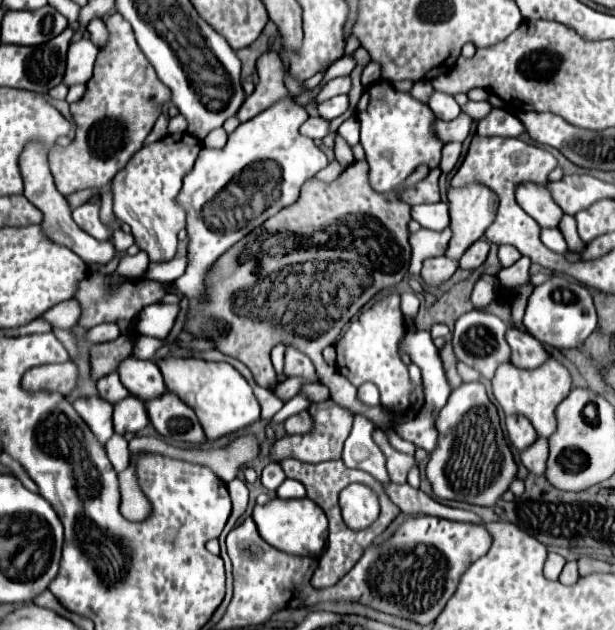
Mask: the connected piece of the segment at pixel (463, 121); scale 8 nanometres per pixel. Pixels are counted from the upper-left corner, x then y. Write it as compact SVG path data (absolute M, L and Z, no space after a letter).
M461 113L457 119L453 121L441 121L435 119L433 121L433 131L437 135L437 139L441 139L441 143L451 143L451 141L459 141L463 143L469 135L469 127L471 127L471 117Z

